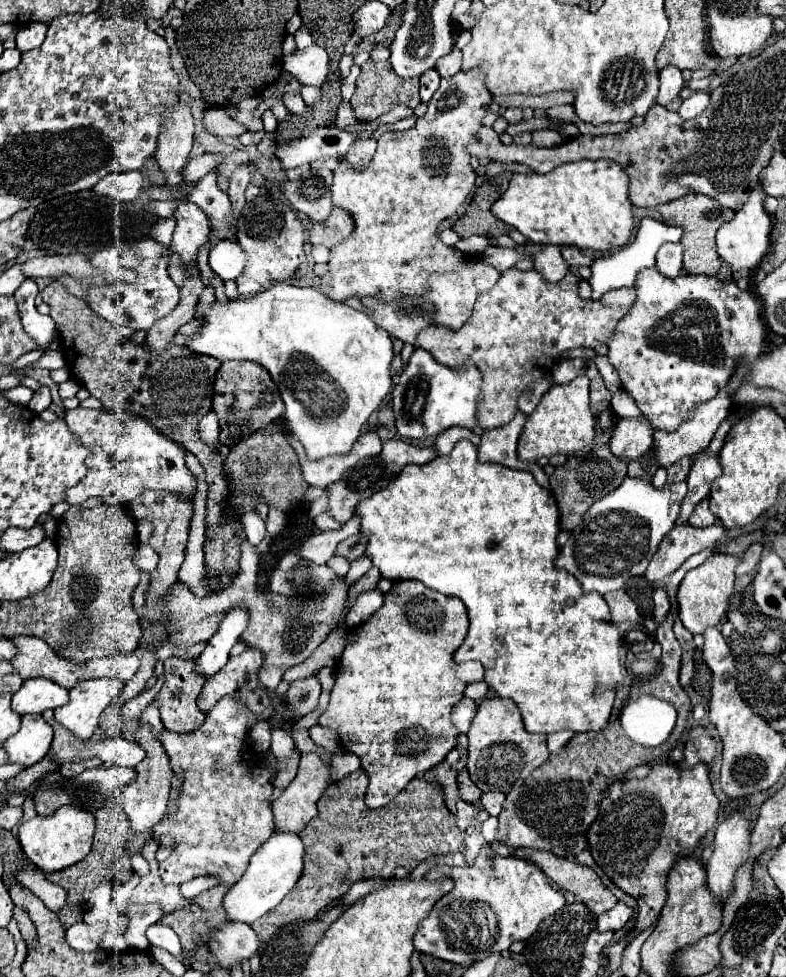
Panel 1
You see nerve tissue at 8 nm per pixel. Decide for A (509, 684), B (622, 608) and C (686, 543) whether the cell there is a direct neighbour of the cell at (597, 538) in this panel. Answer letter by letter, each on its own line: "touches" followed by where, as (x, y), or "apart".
A: touches (574, 576)
B: touches (612, 590)
C: touches (657, 548)

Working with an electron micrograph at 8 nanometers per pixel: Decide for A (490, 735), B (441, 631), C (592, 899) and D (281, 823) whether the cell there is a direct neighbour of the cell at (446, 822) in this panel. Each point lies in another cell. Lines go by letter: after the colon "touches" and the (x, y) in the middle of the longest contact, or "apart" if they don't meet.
A: apart
B: touches (368, 786)
C: apart
D: touches (316, 808)

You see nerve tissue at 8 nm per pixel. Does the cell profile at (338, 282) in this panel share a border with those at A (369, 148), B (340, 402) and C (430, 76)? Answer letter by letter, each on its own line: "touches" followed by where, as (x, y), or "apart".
A: touches (366, 163)
B: touches (328, 297)
C: touches (435, 90)

